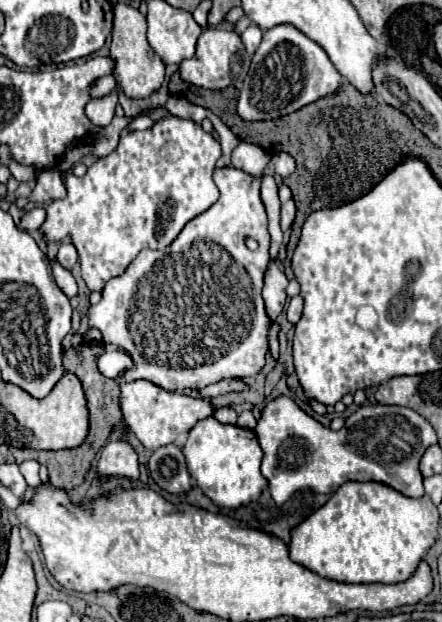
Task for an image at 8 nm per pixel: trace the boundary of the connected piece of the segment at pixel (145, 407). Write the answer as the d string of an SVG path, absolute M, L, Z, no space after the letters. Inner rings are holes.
M148 380L120 382L120 410L128 428L136 438L150 450L172 444L180 432L188 432L198 420L212 416L212 406L200 398L190 398L184 394L168 392Z

